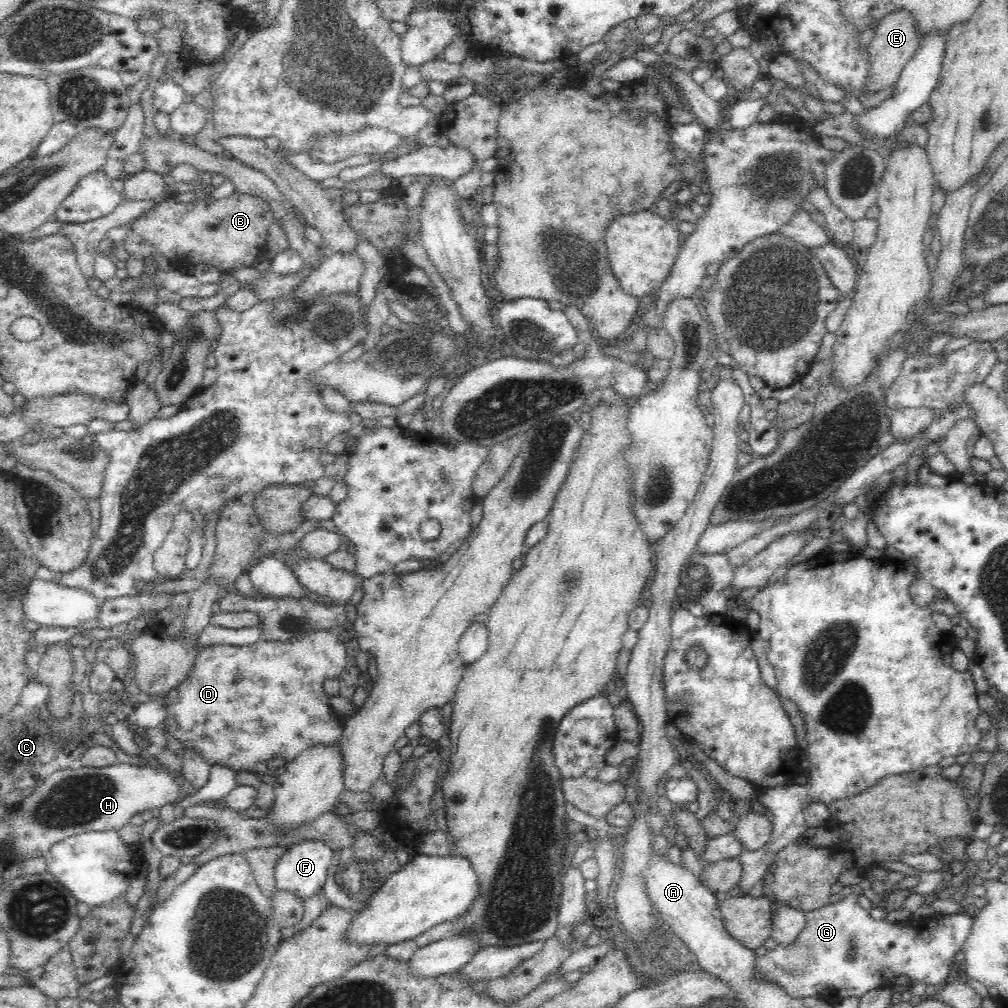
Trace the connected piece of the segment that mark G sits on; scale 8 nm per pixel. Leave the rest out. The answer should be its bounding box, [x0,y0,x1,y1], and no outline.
[757,893,972,1005]

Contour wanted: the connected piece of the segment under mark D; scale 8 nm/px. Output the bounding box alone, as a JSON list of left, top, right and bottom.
[158,630,347,777]

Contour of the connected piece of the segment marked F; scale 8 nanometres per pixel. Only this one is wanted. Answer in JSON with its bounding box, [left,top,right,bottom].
[274,840,334,902]

